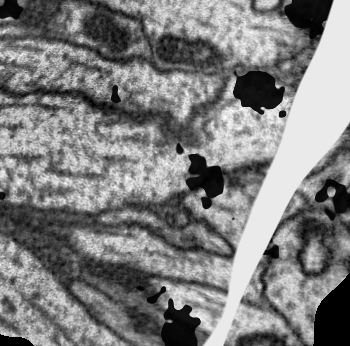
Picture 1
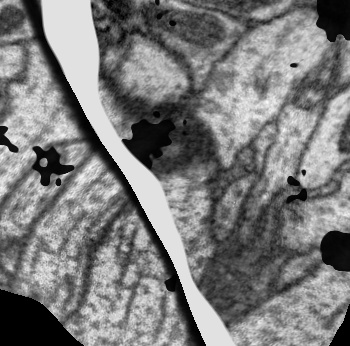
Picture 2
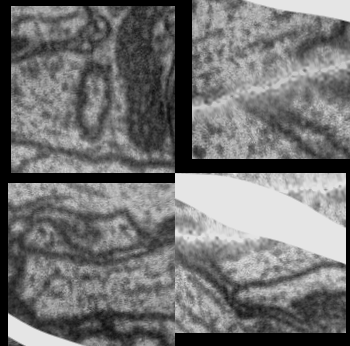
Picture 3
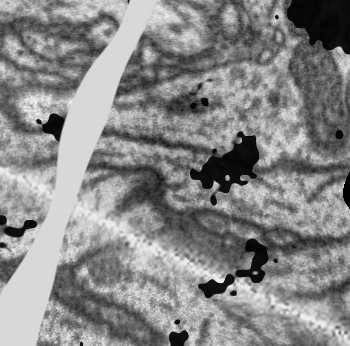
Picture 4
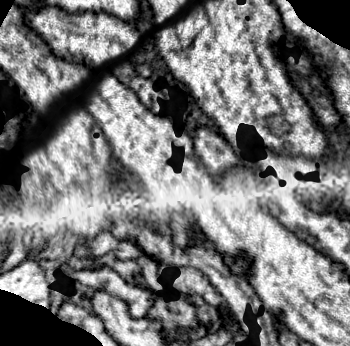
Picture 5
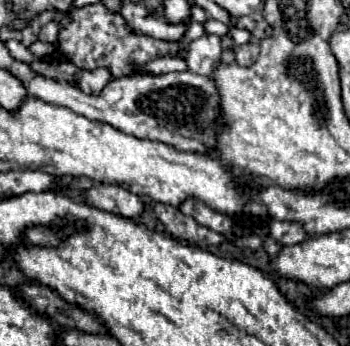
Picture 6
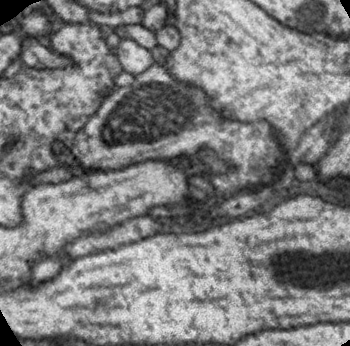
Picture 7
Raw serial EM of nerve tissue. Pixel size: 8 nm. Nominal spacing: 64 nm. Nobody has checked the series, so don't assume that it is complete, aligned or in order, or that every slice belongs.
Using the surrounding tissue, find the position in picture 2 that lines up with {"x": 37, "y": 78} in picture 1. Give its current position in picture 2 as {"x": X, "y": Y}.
{"x": 66, "y": 273}

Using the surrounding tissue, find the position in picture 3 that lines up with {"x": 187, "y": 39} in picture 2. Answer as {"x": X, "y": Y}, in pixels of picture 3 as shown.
{"x": 133, "y": 120}

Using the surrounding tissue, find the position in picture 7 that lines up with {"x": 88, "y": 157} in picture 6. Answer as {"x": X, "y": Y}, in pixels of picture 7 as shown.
{"x": 95, "y": 210}

